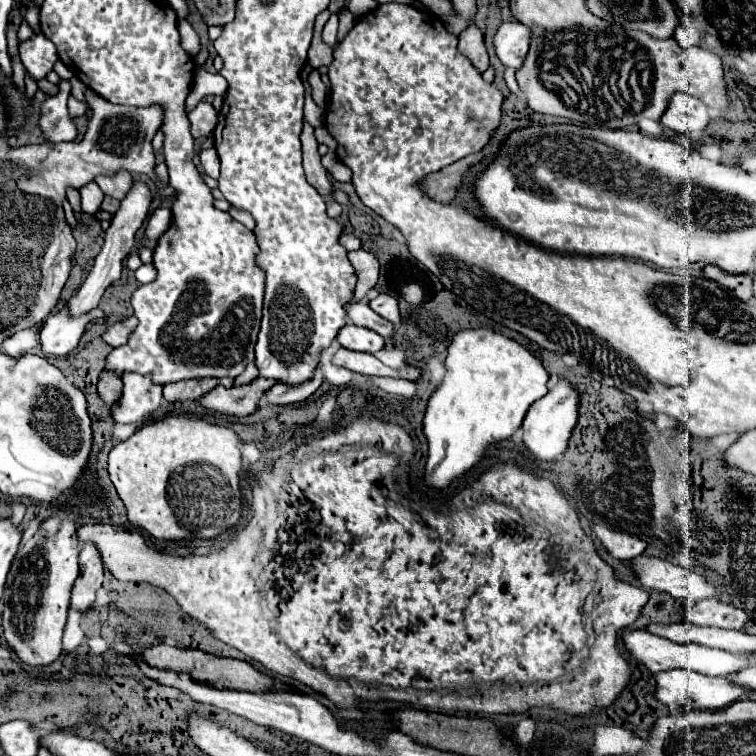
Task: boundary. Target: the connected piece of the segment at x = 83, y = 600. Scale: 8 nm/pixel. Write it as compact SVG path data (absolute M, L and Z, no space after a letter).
M84 544L82 546L78 562L80 562L80 576L74 582L72 604L70 606L74 610L78 610L80 614L84 614L94 604L96 590L102 586L104 566L102 566L102 560L100 560L98 550L94 548L94 544Z

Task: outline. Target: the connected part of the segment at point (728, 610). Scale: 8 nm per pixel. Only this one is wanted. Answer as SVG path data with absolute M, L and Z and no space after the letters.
M700 600L698 604L686 608L686 618L688 622L698 626L718 626L718 628L740 630L748 616L744 610L732 604L724 604L720 600Z

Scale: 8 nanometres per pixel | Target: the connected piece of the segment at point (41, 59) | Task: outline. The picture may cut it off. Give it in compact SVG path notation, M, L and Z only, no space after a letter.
M36 34L30 40L20 42L18 54L20 54L20 60L22 60L24 68L32 74L34 80L44 78L52 70L54 62L58 60L54 44L42 34Z

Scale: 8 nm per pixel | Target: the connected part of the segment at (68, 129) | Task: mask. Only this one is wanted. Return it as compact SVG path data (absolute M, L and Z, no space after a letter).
M60 80L58 94L48 98L42 104L40 126L42 126L44 136L50 142L70 142L78 134L78 130L76 130L76 126L74 126L74 122L72 122L72 118L68 116L68 110L66 110L68 96L70 96L70 82Z

